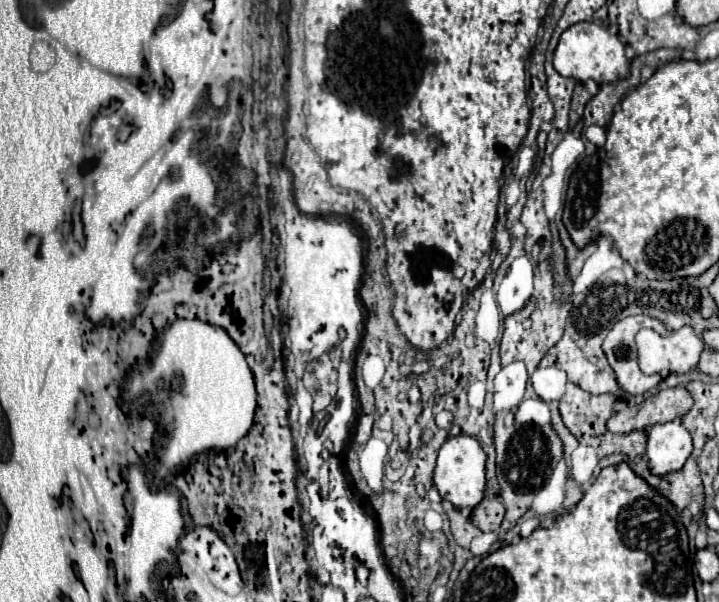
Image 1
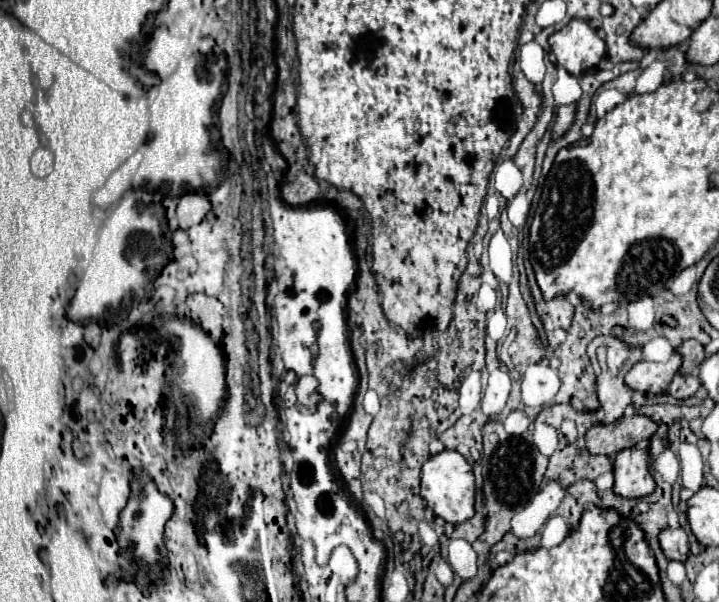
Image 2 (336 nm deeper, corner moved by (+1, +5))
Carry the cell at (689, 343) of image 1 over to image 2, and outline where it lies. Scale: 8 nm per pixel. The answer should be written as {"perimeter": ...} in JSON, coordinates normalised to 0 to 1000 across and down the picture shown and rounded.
{"perimeter":[[[939,583],[930,600],[925,603],[905,603],[905,600],[886,600],[878,616],[869,623],[872,643],[892,653],[922,653],[933,636],[936,623],[947,610],[947,590]]]}

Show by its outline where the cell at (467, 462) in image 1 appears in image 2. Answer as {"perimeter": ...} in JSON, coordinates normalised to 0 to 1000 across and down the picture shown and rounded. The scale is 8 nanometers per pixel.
{"perimeter":[[[613,749],[602,756],[586,779],[586,819],[594,842],[602,846],[605,859],[619,862],[627,872],[638,872],[658,859],[661,836],[661,796],[658,779],[636,749]]]}

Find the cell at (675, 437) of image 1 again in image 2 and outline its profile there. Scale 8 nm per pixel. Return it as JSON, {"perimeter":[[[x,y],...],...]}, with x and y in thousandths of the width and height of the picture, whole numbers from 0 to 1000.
{"perimeter":[[[866,746],[853,762],[853,819],[861,826],[883,829],[897,826],[911,812],[911,799],[903,786],[900,746]]]}

